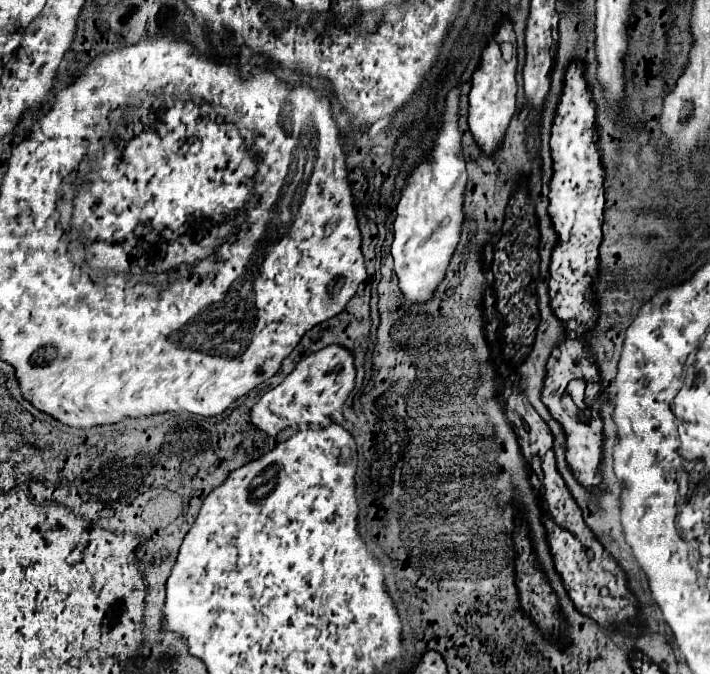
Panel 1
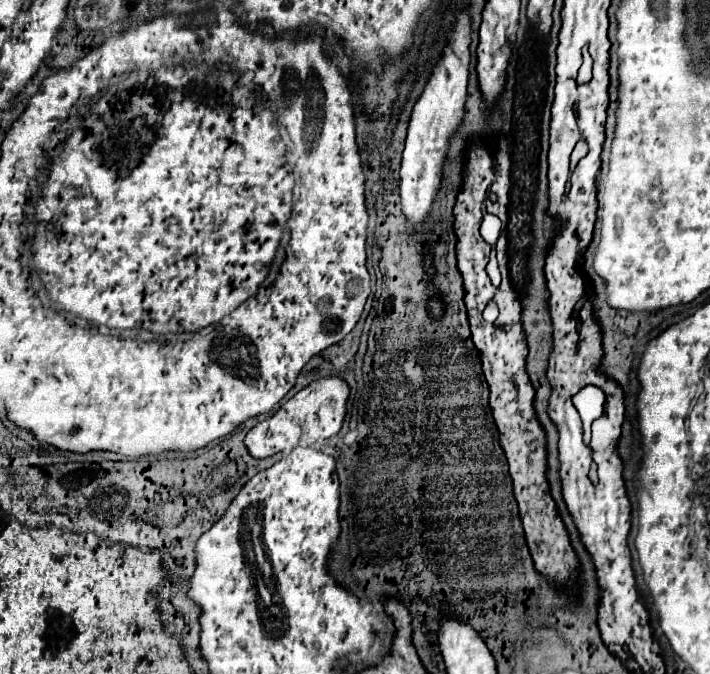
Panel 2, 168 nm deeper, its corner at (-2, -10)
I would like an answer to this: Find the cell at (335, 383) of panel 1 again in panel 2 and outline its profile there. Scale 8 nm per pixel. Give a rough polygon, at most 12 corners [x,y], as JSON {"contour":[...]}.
{"contour":[[311,382],[245,436],[259,460],[341,430],[349,386]]}

